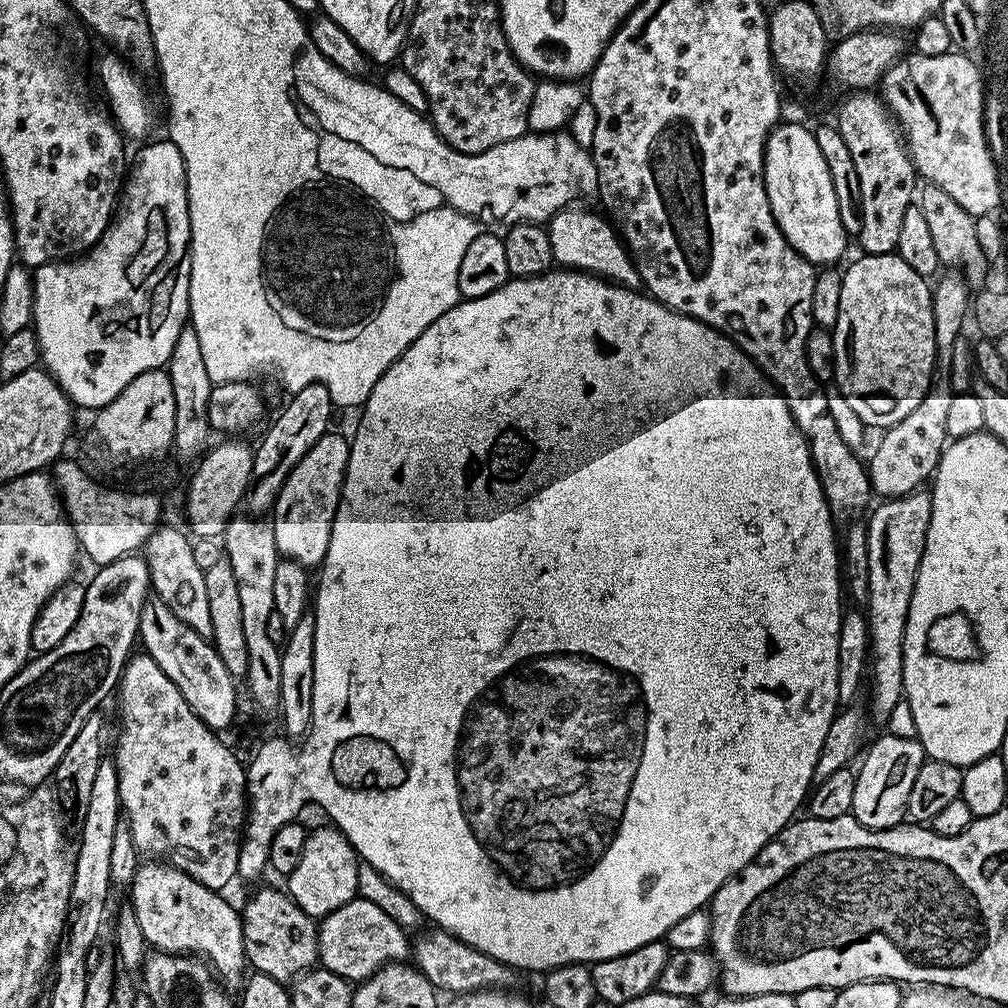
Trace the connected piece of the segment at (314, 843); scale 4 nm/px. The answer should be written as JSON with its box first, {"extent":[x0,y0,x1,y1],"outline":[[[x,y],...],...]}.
{"extent":[286,826,361,918],"outline":[[[335,826],[328,828],[311,829],[306,838],[306,846],[302,846],[302,859],[298,862],[298,867],[286,877],[286,891],[292,897],[293,902],[313,918],[323,918],[329,916],[334,910],[346,906],[358,896],[358,870],[361,861],[352,848],[352,843],[340,833],[340,829]]]}

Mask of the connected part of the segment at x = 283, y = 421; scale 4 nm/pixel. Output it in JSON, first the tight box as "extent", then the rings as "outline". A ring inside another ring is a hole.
{"extent":[246,386,334,514],"outline":[[[302,386],[302,390],[291,393],[287,398],[288,405],[273,418],[272,425],[265,430],[260,445],[255,445],[252,454],[252,473],[246,497],[247,511],[252,514],[271,513],[290,470],[302,462],[302,454],[306,454],[306,450],[310,450],[310,446],[314,446],[314,442],[318,442],[318,438],[322,438],[331,425],[328,423],[332,420],[334,403],[326,386]]]}

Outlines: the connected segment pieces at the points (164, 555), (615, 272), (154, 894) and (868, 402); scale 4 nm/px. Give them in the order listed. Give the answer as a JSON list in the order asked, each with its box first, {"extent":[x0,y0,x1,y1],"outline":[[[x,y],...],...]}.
[{"extent":[142,527,212,641],"outline":[[[157,527],[142,549],[142,557],[149,568],[151,591],[157,599],[166,602],[166,606],[170,606],[173,614],[182,618],[182,622],[186,622],[190,630],[197,632],[202,639],[211,641],[212,627],[210,605],[206,595],[205,565],[200,564],[191,542],[178,529],[164,527]]]},{"extent":[547,207,641,289],"outline":[[[576,207],[564,208],[547,221],[553,261],[568,270],[586,272],[611,283],[622,284],[625,288],[639,289],[641,283],[636,263],[619,231],[599,211],[587,212],[584,208]]]},{"extent":[130,862,246,989],"outline":[[[167,862],[141,863],[130,894],[138,926],[142,926],[145,941],[155,951],[203,958],[229,989],[241,987],[246,969],[241,913],[224,894],[215,888],[202,886],[202,882],[190,878],[190,874]]]},{"extent":[831,254,936,430],"outline":[[[895,254],[887,256],[861,255],[861,260],[856,260],[842,272],[842,298],[838,302],[838,322],[831,329],[832,341],[834,342],[834,362],[836,363],[836,374],[834,377],[835,387],[839,388],[841,394],[850,402],[854,414],[858,414],[860,421],[869,429],[877,428],[883,430],[902,422],[918,402],[922,402],[924,395],[928,393],[928,387],[932,384],[932,368],[936,365],[936,339],[934,338],[934,314],[932,313],[932,288],[929,281],[919,276],[902,258]]]}]

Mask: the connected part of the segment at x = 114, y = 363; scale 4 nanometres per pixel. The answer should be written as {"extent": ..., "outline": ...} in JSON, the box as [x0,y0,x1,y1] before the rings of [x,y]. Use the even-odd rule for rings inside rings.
{"extent":[32,138,192,410],"outline":[[[171,138],[156,140],[153,144],[148,144],[136,156],[136,161],[131,161],[126,172],[126,179],[122,185],[122,199],[118,204],[118,211],[114,219],[102,234],[96,247],[89,248],[87,252],[66,260],[58,260],[50,264],[44,264],[35,269],[32,278],[32,289],[34,290],[34,314],[32,324],[37,336],[37,345],[40,347],[40,360],[43,367],[62,386],[62,390],[72,401],[73,405],[91,410],[105,408],[138,374],[146,374],[155,368],[164,368],[167,365],[170,354],[174,350],[174,342],[178,342],[178,334],[189,323],[188,315],[188,276],[192,273],[192,265],[188,259],[190,256],[190,241],[192,239],[192,227],[188,217],[188,179],[186,178],[186,166],[178,146],[174,146]]]}

